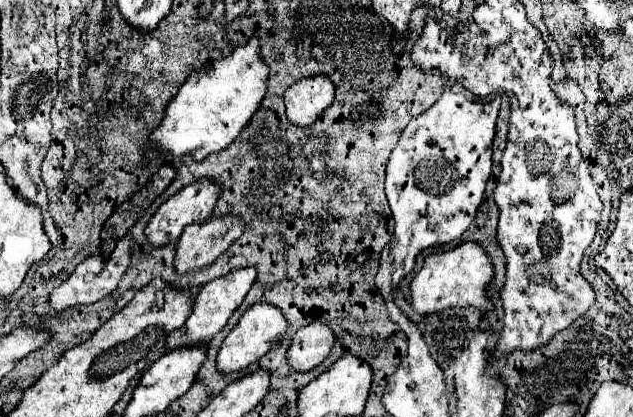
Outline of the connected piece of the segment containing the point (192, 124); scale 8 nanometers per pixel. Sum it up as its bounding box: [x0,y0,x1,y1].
[150,33,270,161]

